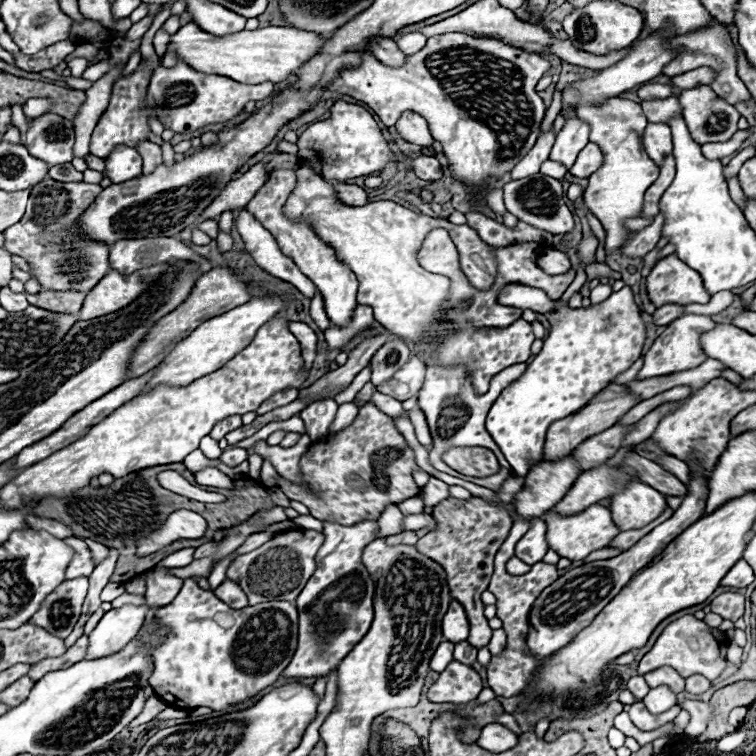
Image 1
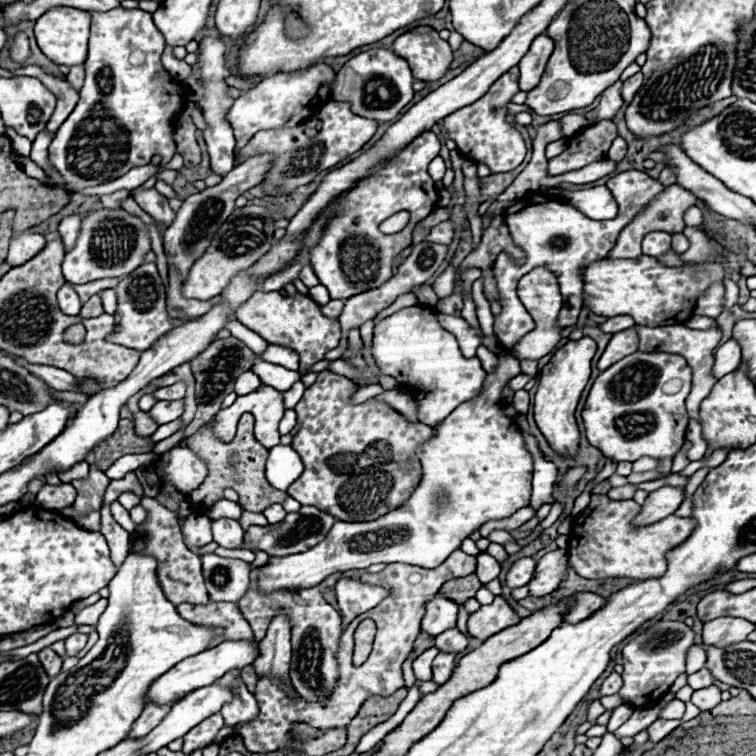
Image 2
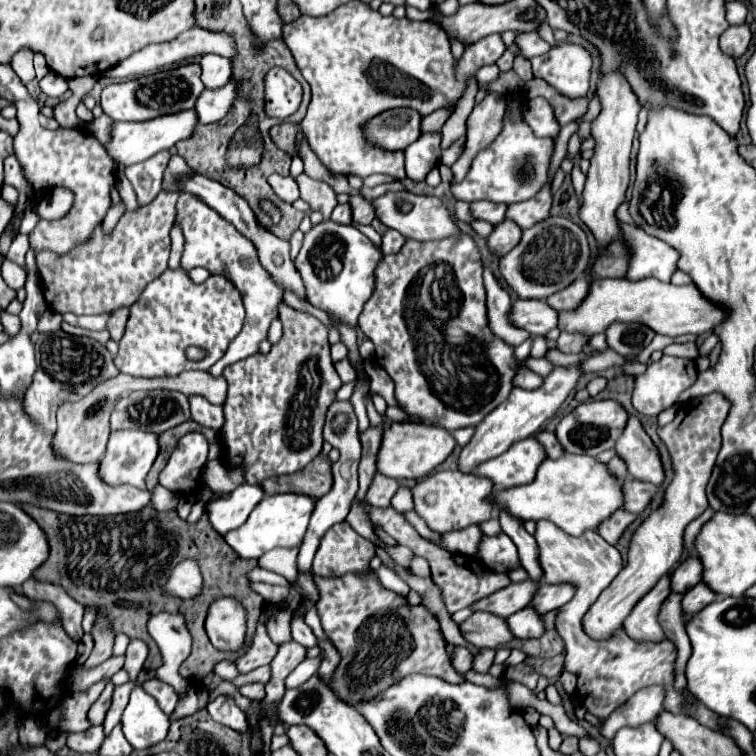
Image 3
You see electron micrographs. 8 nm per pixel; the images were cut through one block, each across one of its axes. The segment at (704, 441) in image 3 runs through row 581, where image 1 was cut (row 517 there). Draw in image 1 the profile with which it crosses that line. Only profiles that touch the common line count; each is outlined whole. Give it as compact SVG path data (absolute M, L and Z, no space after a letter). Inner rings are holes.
M642 482L628 484L620 494L614 494L610 500L610 512L622 532L644 528L666 510L664 496Z

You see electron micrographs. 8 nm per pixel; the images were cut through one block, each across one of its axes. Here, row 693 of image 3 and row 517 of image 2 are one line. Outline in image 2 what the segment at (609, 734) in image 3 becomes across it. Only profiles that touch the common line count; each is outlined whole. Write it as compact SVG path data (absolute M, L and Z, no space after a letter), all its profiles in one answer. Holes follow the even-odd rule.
M662 486L646 498L642 504L642 512L634 518L634 524L654 524L678 510L678 506L684 502L684 488L682 486Z

